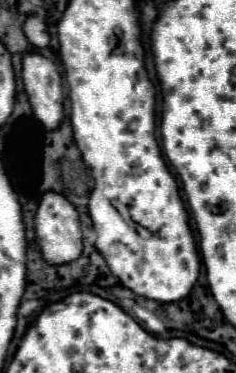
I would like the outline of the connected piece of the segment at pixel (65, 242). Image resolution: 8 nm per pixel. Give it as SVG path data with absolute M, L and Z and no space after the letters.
M56 191L44 193L40 199L36 217L34 217L34 225L36 225L36 239L40 251L50 265L70 263L70 261L80 257L80 253L82 253L82 229L80 229L78 211L64 195L60 195Z

